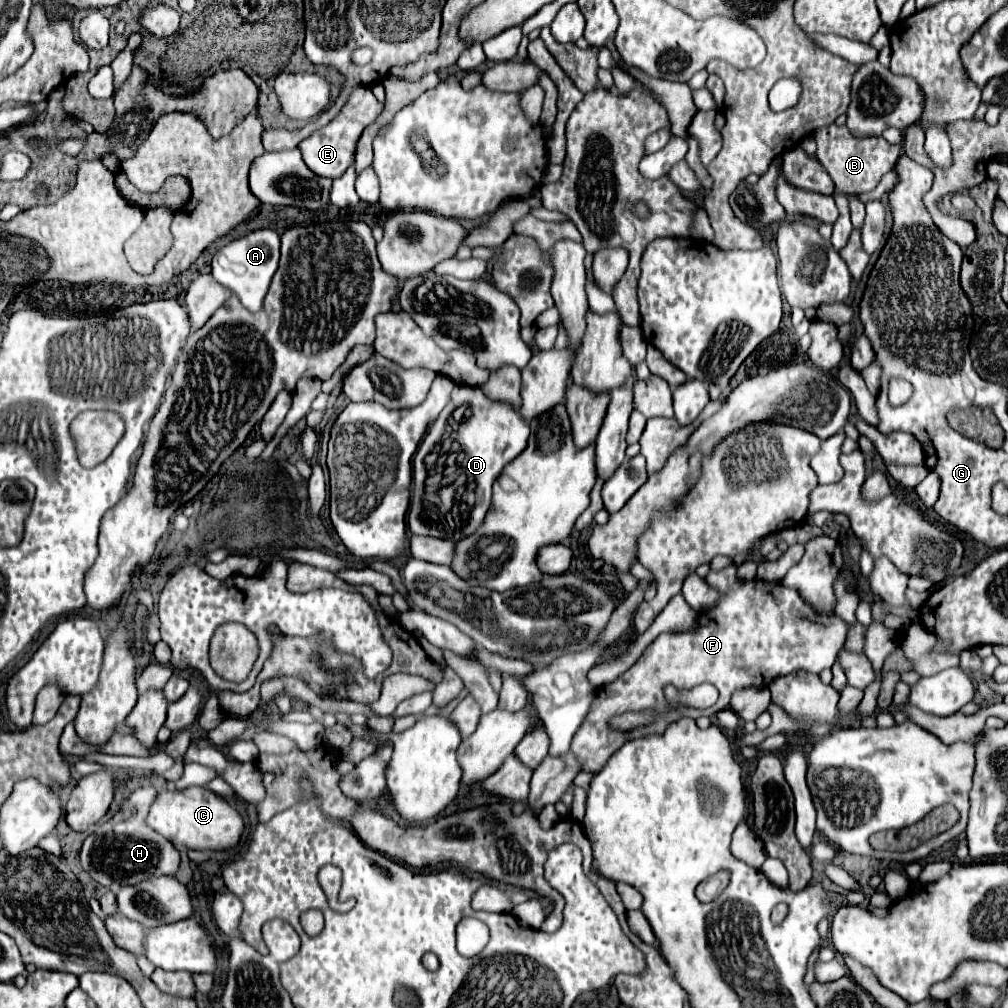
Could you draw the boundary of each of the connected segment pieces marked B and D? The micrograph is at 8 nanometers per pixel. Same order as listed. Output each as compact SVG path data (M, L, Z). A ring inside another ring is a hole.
M827 125L823 129L817 129L815 133L817 141L817 161L827 169L831 179L835 181L835 193L865 193L875 189L879 179L895 169L895 163L901 155L899 145L887 143L883 137L865 137L857 139L849 133L847 127Z
M457 385L453 389L451 401L435 419L435 423L429 427L413 459L413 497L407 515L409 531L413 535L425 535L425 537L429 535L439 539L449 539L453 543L473 535L479 529L479 525L483 525L485 515L491 507L491 487L495 479L499 477L499 473L507 463L511 463L517 455L521 455L521 451L527 447L527 439L529 439L529 425L511 405L487 399L479 387ZM457 407L469 407L471 415L465 415L465 419L459 421L459 427L453 431L453 427L449 427L449 421Z

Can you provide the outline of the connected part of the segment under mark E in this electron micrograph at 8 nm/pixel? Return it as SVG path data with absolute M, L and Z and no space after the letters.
M355 87L347 105L339 111L339 115L325 129L313 133L311 137L307 137L299 143L299 149L303 153L303 161L307 163L307 167L319 177L329 177L329 179L341 177L345 173L345 169L349 165L353 165L353 153L355 153L357 139L361 137L363 129L379 117L383 107L385 105L375 99L375 95L371 93L369 87Z

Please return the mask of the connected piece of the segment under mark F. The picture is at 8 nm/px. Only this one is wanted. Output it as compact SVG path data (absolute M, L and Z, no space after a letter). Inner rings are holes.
M729 565L721 571L709 571L705 581L719 591L719 601L715 607L701 611L697 627L687 633L659 635L627 673L623 673L611 685L605 685L605 693L597 695L587 721L579 727L571 743L571 751L577 755L583 771L597 773L607 763L607 759L625 745L625 741L633 741L645 735L661 735L681 717L699 719L701 715L717 715L729 707L733 691L747 687L769 687L777 677L789 675L793 671L821 673L823 669L833 667L837 653L845 645L849 629L837 613L819 613L799 595L797 589L785 587L779 581L741 579L735 565ZM701 683L713 683L719 689L719 701L713 707L703 711L665 711L663 689L667 685L675 685L677 689L691 689ZM643 709L653 709L659 713L653 725L627 733L609 729L607 721L613 715Z

